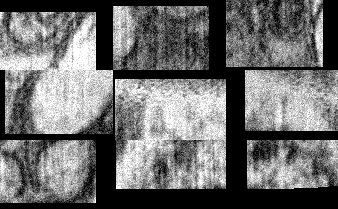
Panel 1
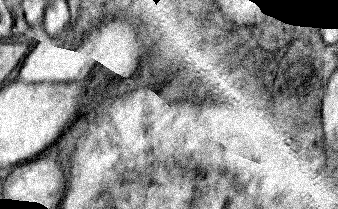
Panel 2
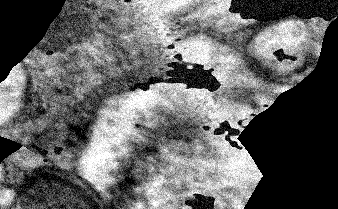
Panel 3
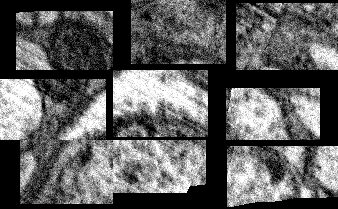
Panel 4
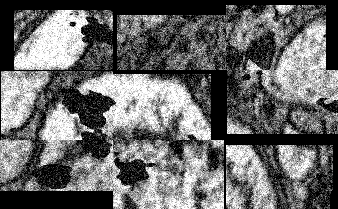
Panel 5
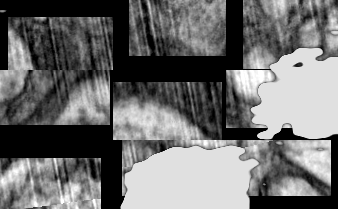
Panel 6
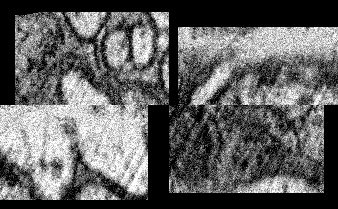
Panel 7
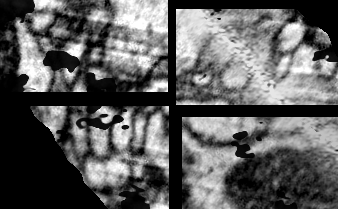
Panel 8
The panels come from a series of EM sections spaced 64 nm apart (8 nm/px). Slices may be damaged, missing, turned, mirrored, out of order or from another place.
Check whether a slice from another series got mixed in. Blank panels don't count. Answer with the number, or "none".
8

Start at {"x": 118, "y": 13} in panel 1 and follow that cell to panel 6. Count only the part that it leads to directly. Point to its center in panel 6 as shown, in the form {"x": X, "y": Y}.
{"x": 253, "y": 78}

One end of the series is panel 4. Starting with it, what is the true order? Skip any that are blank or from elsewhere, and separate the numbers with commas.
4, 3, 7, 6, 5, 2, 1

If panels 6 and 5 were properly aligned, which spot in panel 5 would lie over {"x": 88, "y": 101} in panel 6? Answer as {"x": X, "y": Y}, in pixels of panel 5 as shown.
{"x": 179, "y": 98}

